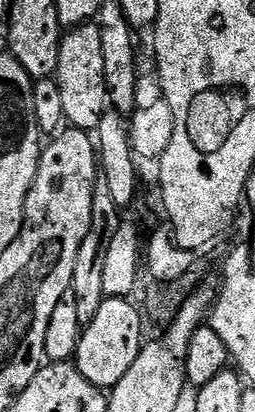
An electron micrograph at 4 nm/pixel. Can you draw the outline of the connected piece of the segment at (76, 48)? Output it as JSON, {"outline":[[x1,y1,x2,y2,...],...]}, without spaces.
{"outline":[[97,23,78,24,61,37,56,81,61,95,65,123,82,132,93,133,108,109,104,78,103,43]]}

